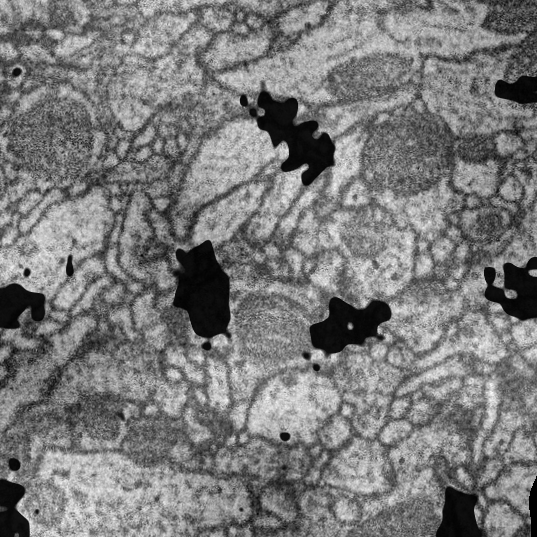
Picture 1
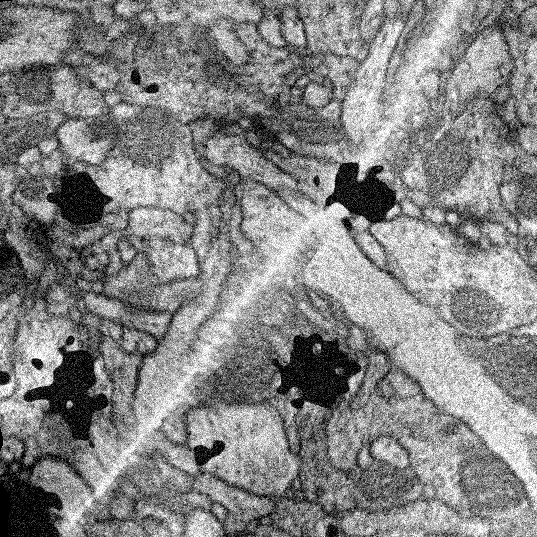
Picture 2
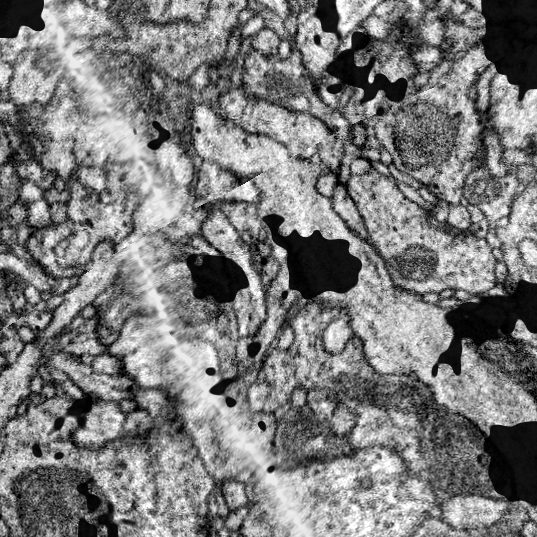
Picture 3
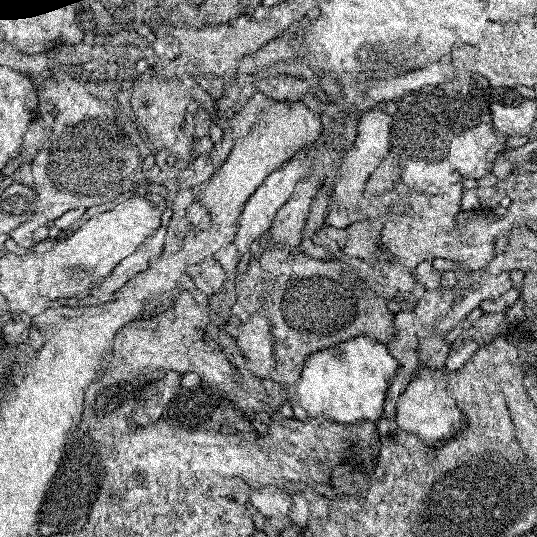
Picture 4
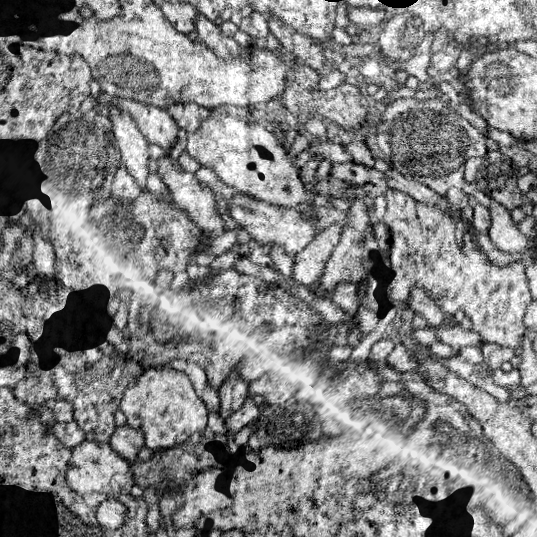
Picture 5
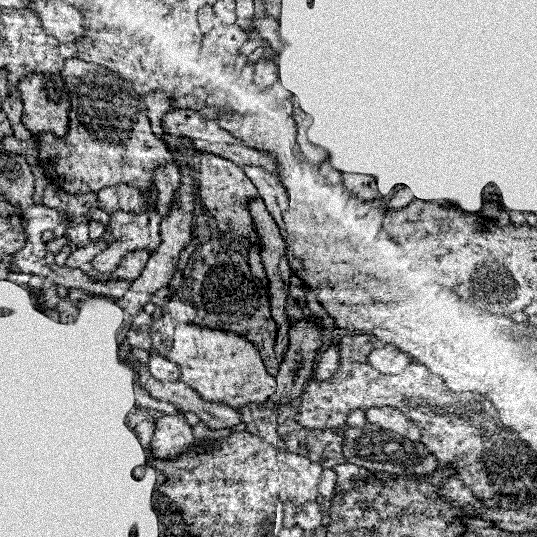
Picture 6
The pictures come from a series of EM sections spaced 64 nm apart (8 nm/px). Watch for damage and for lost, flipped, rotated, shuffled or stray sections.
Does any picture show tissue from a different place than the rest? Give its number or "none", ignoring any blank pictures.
none

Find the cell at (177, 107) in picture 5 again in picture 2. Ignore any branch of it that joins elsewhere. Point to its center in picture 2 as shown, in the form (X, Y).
(315, 96)

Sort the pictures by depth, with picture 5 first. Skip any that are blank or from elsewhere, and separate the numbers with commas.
5, 1, 4, 3, 6, 2

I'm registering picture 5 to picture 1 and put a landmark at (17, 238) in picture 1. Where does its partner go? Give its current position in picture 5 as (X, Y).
(470, 235)

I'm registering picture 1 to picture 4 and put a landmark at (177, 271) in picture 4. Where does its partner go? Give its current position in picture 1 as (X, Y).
(134, 279)

